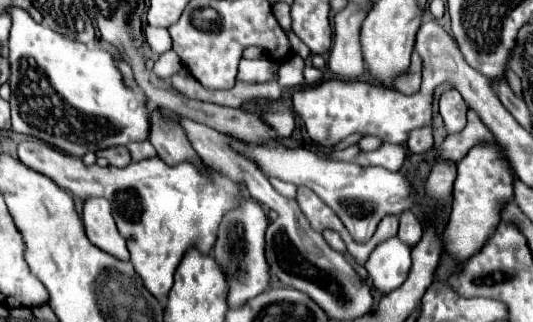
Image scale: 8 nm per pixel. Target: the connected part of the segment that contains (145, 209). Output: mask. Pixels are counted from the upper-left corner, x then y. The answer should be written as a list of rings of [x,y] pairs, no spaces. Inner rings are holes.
[[[23,141],[17,147],[17,157],[27,167],[47,175],[53,179],[59,187],[65,191],[71,191],[79,199],[91,199],[91,197],[103,197],[113,207],[113,217],[117,223],[117,229],[127,239],[127,247],[131,253],[131,263],[137,271],[137,275],[143,279],[145,289],[159,301],[167,299],[167,293],[173,287],[173,273],[183,259],[183,255],[189,249],[199,249],[203,255],[209,255],[217,237],[217,227],[221,223],[221,217],[225,211],[231,209],[231,203],[237,203],[239,199],[239,185],[229,181],[227,177],[221,177],[217,171],[213,171],[211,179],[201,175],[201,171],[191,163],[179,163],[175,167],[165,165],[159,157],[143,159],[137,163],[131,163],[123,169],[117,167],[99,167],[99,165],[85,165],[79,157],[67,155],[63,151],[57,151],[55,147],[49,147],[41,141]]]

